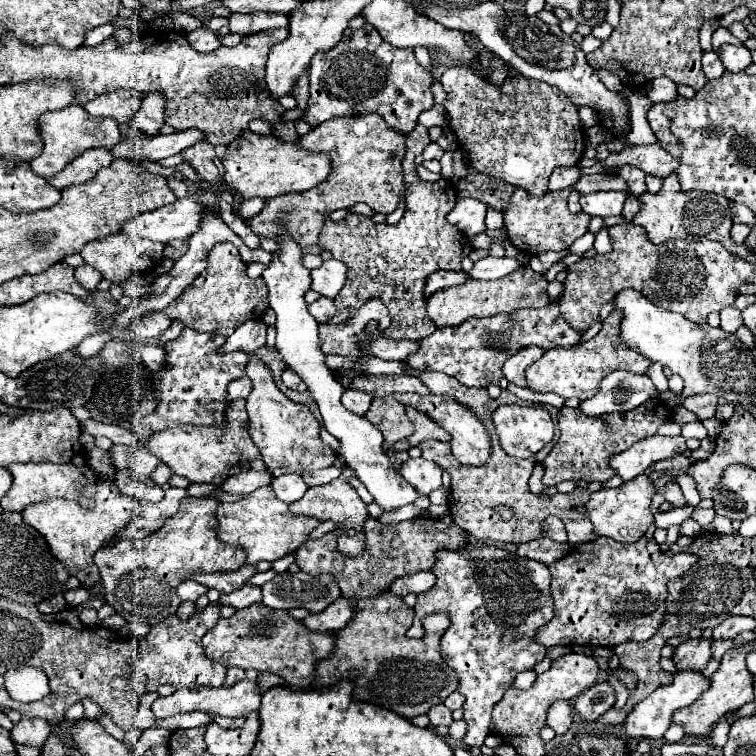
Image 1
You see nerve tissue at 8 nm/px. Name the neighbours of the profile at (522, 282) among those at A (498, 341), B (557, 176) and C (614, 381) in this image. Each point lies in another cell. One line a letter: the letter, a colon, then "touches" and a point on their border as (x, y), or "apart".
A: touches (493, 314)
B: apart
C: apart

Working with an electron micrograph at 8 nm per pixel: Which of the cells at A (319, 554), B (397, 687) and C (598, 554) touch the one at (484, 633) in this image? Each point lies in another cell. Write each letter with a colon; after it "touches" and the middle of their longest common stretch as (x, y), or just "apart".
A: touches (447, 550)
B: touches (448, 664)
C: touches (553, 610)

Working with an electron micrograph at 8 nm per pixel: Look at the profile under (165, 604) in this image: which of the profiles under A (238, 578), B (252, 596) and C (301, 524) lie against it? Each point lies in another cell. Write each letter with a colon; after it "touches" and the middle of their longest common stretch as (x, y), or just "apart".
A: touches (213, 572)
B: apart
C: touches (228, 542)

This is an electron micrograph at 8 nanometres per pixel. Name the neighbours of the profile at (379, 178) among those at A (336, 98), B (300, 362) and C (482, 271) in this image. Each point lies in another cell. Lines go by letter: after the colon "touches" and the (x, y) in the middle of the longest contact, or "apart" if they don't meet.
A: touches (362, 114)
B: touches (290, 234)
C: apart

